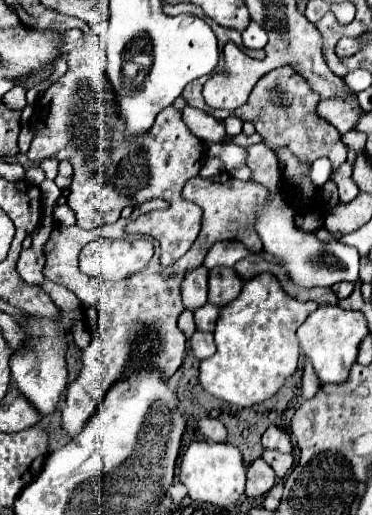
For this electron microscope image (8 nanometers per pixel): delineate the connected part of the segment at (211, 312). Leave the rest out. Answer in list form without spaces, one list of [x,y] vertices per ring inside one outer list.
[[[206,303],[202,307],[198,307],[194,311],[194,321],[196,321],[196,327],[200,331],[212,331],[214,329],[214,323],[218,319],[218,311],[220,307],[218,305],[212,305],[212,303]]]

